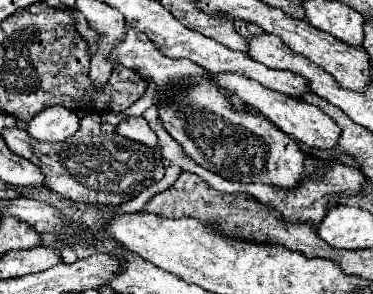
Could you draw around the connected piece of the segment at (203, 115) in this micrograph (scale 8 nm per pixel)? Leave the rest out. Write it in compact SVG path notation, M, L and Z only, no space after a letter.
M127 28L125 40L109 54L107 60L111 64L123 64L135 70L137 74L141 74L141 78L153 80L157 84L157 90L159 90L157 98L161 102L157 112L159 112L159 120L163 128L183 146L185 154L193 158L199 166L227 180L237 180L237 182L263 182L263 184L273 184L279 188L295 188L299 184L305 152L297 146L297 142L291 140L285 132L279 132L279 128L275 128L275 124L271 124L261 114L249 112L249 110L235 110L231 106L229 96L225 96L225 92L213 80L211 72L207 72L205 68L189 60L167 58L163 52L159 52L159 48L155 48L155 44L143 32L135 32L135 28Z

